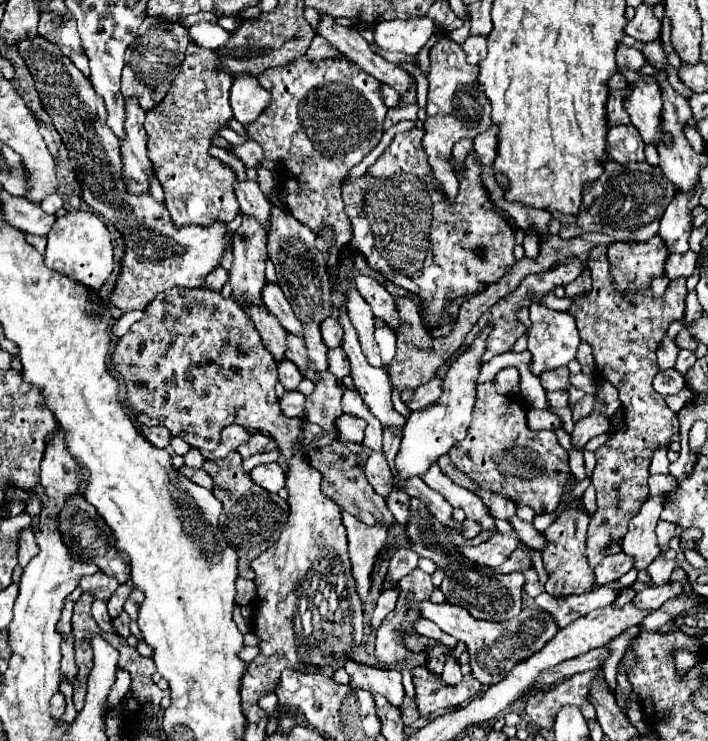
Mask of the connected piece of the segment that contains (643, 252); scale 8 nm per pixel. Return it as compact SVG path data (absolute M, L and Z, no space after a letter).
M660 237L644 243L614 243L608 247L610 279L618 293L638 293L650 289L654 277L664 277L666 263Z

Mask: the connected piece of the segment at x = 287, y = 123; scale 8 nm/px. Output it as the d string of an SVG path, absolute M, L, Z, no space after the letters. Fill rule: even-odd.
M300 57L284 67L272 67L260 75L264 87L272 93L272 105L264 109L264 113L248 125L248 135L264 149L266 159L282 159L286 167L284 191L288 195L288 213L298 221L308 225L314 233L320 229L320 221L328 221L336 229L336 253L332 253L332 261L328 261L328 273L338 273L338 253L352 239L352 227L344 213L344 201L340 197L340 185L344 175L358 165L380 141L382 123L388 113L388 107L380 95L380 81L366 71L362 71L356 63L346 57L310 61Z

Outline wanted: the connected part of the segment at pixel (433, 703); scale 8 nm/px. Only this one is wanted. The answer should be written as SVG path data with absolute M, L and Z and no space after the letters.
M416 667L412 677L416 685L416 705L421 716L427 716L440 707L446 709L464 705L482 689L474 675L466 675L458 685L446 685L444 679L434 677L426 667Z

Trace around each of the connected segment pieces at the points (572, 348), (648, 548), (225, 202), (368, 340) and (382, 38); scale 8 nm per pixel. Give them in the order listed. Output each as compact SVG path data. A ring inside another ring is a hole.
M532 303L530 319L532 319L532 329L530 329L530 337L528 337L528 351L532 353L532 373L534 375L564 367L576 359L576 353L580 347L580 331L570 313L554 311L540 303Z
M666 493L650 497L640 513L630 519L630 529L622 541L622 551L634 557L636 569L646 569L660 553L656 543L656 525L660 521L660 513L666 505Z
M190 41L182 69L172 81L168 95L146 113L148 153L156 161L156 179L162 183L166 197L164 205L178 229L194 223L210 225L216 219L232 221L240 209L234 193L236 173L210 155L212 139L232 121L232 107L228 103L232 81L234 77L228 69L222 69L216 49L206 49Z
M350 285L350 289L346 291L346 305L348 305L350 321L352 321L354 329L358 331L362 353L366 355L370 365L380 367L382 365L380 351L378 351L376 341L374 341L374 315L372 315L370 305L364 301L364 297L356 291L354 285Z
M428 17L408 21L380 21L374 27L374 41L384 51L416 55L432 37L434 21Z

